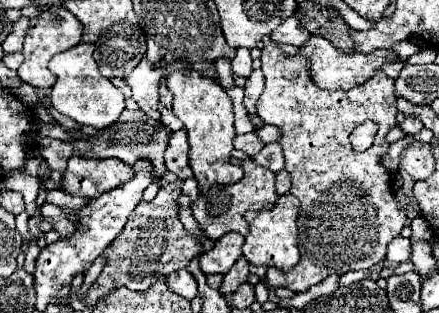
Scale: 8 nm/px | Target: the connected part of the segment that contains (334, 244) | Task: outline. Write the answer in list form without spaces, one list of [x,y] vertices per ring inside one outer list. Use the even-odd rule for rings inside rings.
[[[265,43],[261,49],[261,71],[265,75],[265,91],[257,101],[257,115],[271,125],[277,125],[283,131],[281,147],[285,153],[285,169],[291,175],[291,195],[301,201],[297,227],[299,227],[299,263],[289,271],[281,273],[275,267],[267,269],[265,281],[269,287],[285,287],[293,293],[307,291],[309,287],[321,283],[325,277],[333,273],[347,273],[357,269],[369,269],[385,259],[385,251],[391,239],[395,239],[403,225],[405,213],[399,209],[399,203],[391,189],[391,173],[381,165],[381,155],[387,153],[389,143],[385,135],[397,125],[397,105],[393,95],[393,79],[389,79],[383,71],[379,71],[367,83],[353,87],[349,91],[327,91],[319,89],[311,75],[305,71],[305,63],[309,63],[299,51],[285,53],[277,43]],[[373,119],[379,125],[375,143],[369,151],[357,153],[351,149],[349,135],[351,131],[367,121]]]

